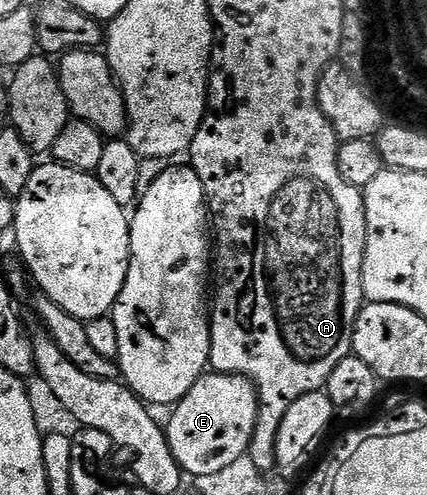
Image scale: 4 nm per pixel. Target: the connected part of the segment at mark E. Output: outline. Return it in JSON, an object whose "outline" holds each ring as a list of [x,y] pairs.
{"outline":[[[206,373],[193,386],[187,394],[182,397],[178,403],[172,408],[173,416],[167,422],[167,434],[169,436],[169,447],[173,451],[173,456],[177,458],[177,464],[181,466],[182,472],[186,476],[196,477],[199,475],[210,475],[211,473],[219,473],[219,469],[227,469],[227,465],[231,465],[231,461],[239,461],[241,455],[246,454],[249,450],[249,442],[253,436],[253,430],[257,424],[257,390],[253,388],[253,382],[245,379],[241,375],[222,375],[220,373]]]}

